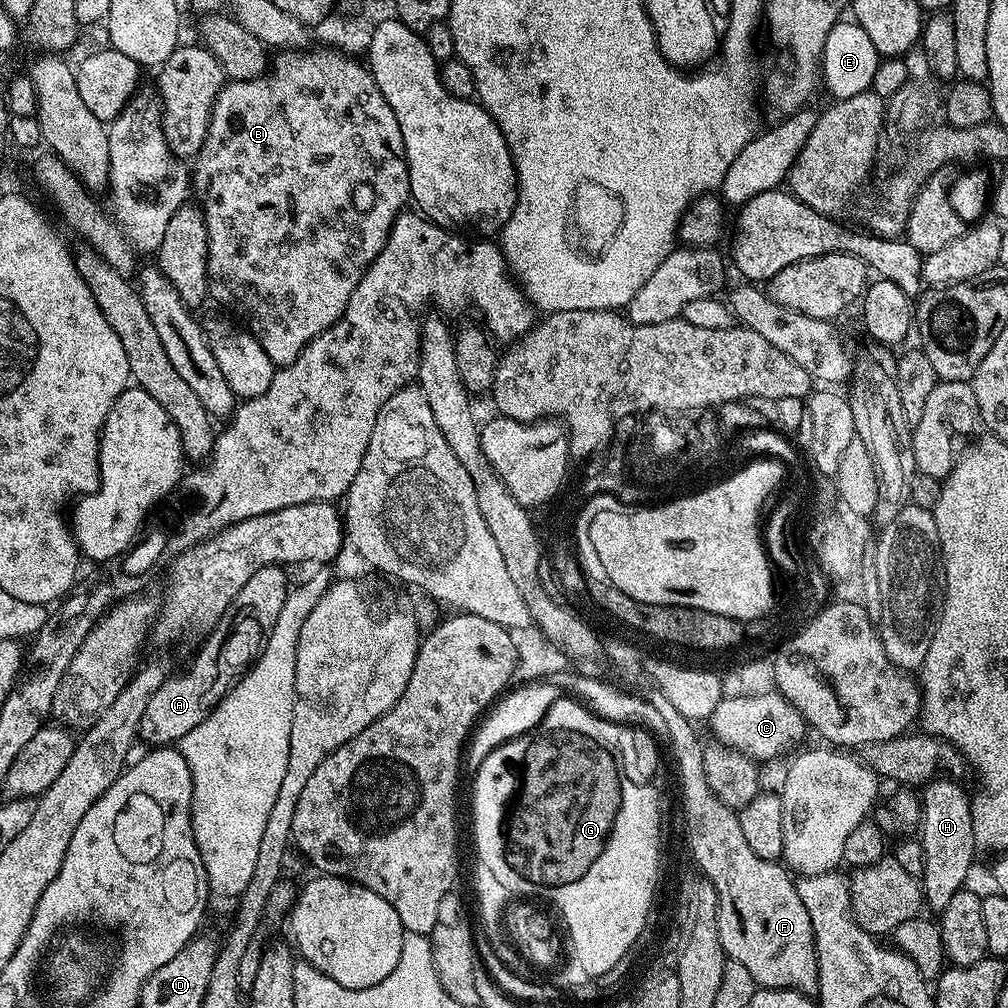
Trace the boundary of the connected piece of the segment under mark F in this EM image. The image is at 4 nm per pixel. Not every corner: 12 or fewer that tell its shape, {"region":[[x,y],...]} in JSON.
{"region":[[649,691],[682,833],[714,884],[721,953],[760,988],[815,993],[814,930],[706,778],[697,725]]}

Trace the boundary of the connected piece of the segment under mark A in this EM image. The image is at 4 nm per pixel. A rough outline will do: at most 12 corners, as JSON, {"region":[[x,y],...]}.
{"region":[[256,571],[138,733],[172,746],[262,658],[290,591]]}

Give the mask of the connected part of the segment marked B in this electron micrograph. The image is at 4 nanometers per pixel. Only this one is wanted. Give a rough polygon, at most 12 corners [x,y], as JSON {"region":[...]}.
{"region":[[367,63],[229,79],[190,168],[209,297],[277,366],[410,200]]}

